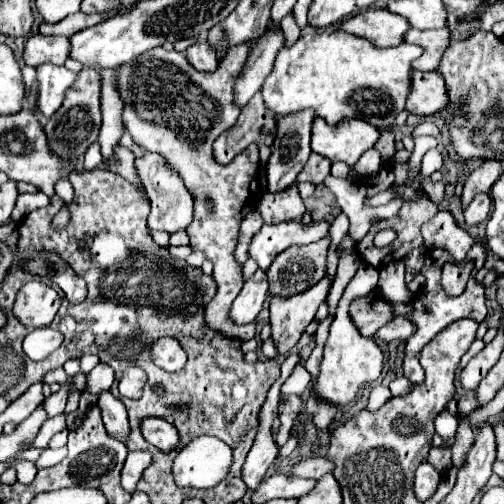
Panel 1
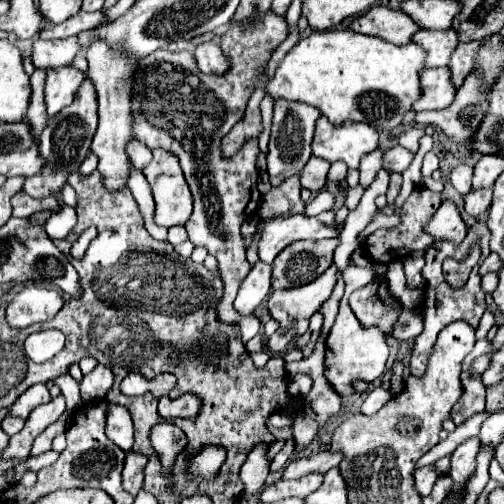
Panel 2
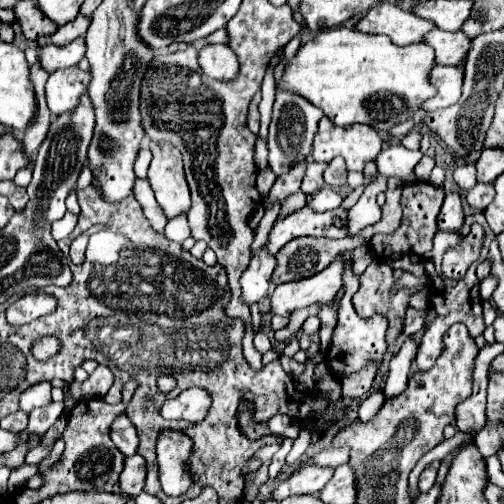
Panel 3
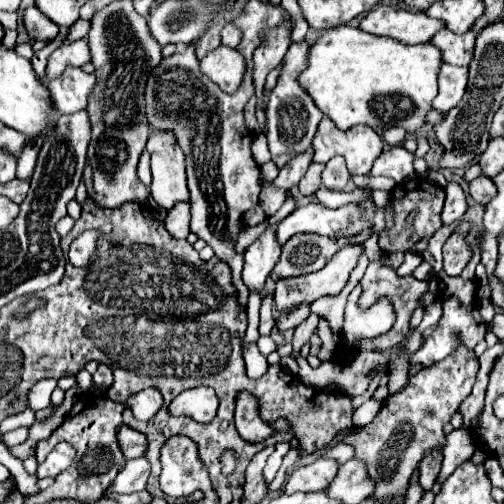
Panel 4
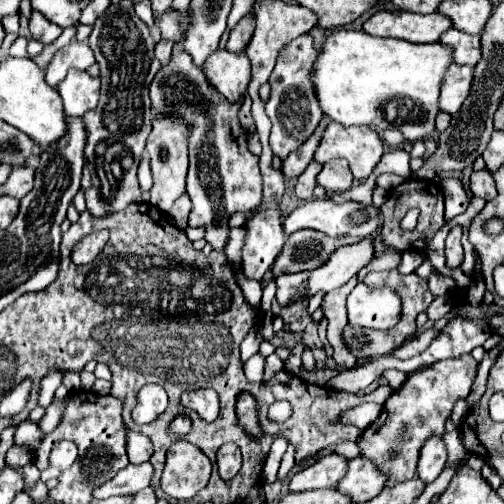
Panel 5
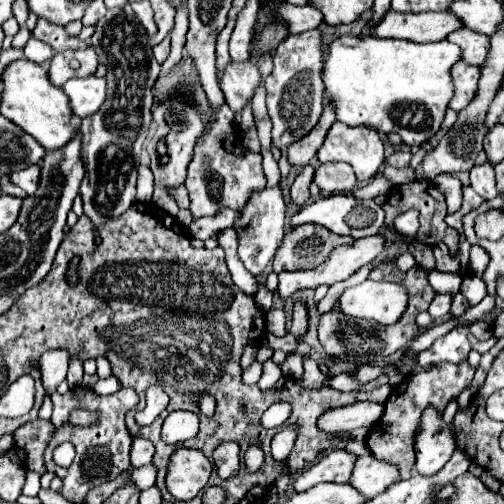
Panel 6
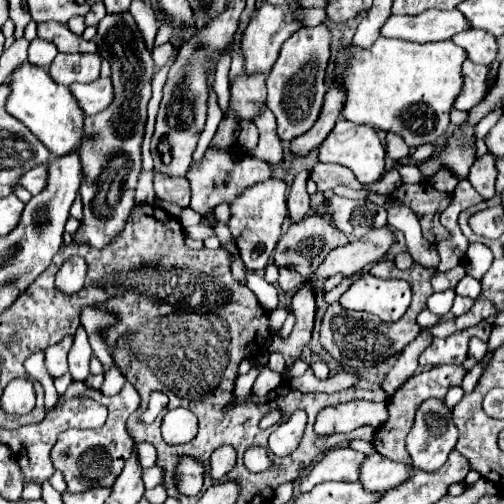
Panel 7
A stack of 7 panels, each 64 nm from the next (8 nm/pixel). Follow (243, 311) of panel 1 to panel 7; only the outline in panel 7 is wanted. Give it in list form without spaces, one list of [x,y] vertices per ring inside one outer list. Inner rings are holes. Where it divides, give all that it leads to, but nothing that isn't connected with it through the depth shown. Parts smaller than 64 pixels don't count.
[[[276,178],[258,182],[256,186],[244,190],[230,204],[230,210],[232,210],[232,218],[228,222],[228,228],[236,240],[242,262],[250,270],[264,270],[268,266],[272,252],[282,234],[280,230],[282,230],[282,222],[286,218],[286,184]]]

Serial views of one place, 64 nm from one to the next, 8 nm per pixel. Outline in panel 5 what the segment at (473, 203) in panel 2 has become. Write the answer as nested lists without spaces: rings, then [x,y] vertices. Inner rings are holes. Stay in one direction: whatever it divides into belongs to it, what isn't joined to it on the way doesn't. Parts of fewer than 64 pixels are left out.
[[[480,170],[480,172],[472,172],[472,178],[470,178],[470,190],[476,198],[482,198],[482,200],[492,200],[496,196],[496,184],[494,184],[494,178],[488,170]]]

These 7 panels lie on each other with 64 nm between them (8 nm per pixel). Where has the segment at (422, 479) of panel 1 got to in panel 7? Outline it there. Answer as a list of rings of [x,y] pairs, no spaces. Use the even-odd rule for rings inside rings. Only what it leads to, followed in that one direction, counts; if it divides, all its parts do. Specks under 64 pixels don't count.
[[[426,400],[418,408],[414,426],[406,438],[408,452],[414,460],[414,468],[426,470],[426,472],[434,472],[436,468],[442,468],[444,462],[448,460],[448,454],[454,450],[456,440],[458,440],[458,430],[452,424],[452,412],[446,408],[446,404],[440,400]]]

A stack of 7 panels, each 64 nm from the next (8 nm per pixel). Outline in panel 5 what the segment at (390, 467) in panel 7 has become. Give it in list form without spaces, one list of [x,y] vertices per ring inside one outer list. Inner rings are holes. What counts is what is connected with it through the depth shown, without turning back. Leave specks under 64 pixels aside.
[[[362,456],[348,460],[348,472],[336,484],[338,492],[344,492],[352,498],[352,502],[366,502],[372,500],[376,494],[382,492],[388,476],[382,474],[374,464]]]

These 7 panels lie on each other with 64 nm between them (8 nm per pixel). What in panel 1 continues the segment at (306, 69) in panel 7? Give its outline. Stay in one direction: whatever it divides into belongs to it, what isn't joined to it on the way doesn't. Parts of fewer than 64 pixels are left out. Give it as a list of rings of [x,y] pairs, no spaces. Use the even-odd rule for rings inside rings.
[[[302,110],[298,114],[278,118],[278,132],[270,162],[266,166],[268,192],[282,192],[296,182],[298,172],[304,168],[310,156],[312,120],[312,110]]]

